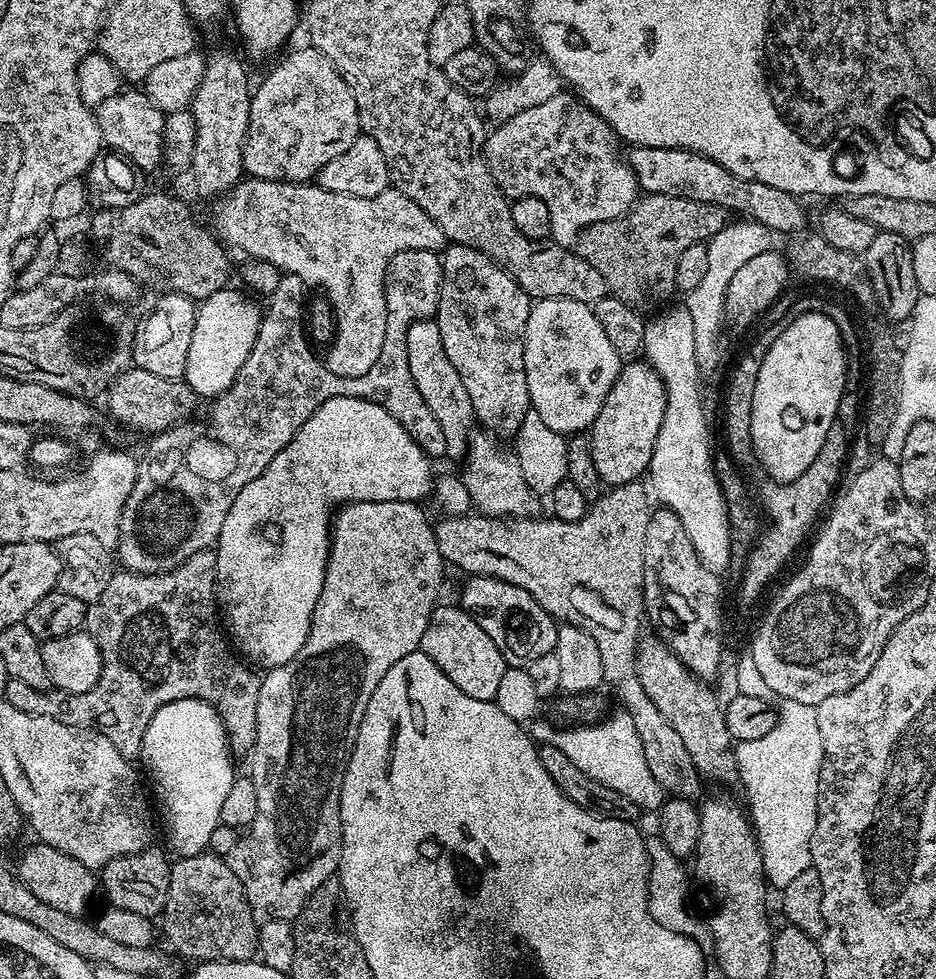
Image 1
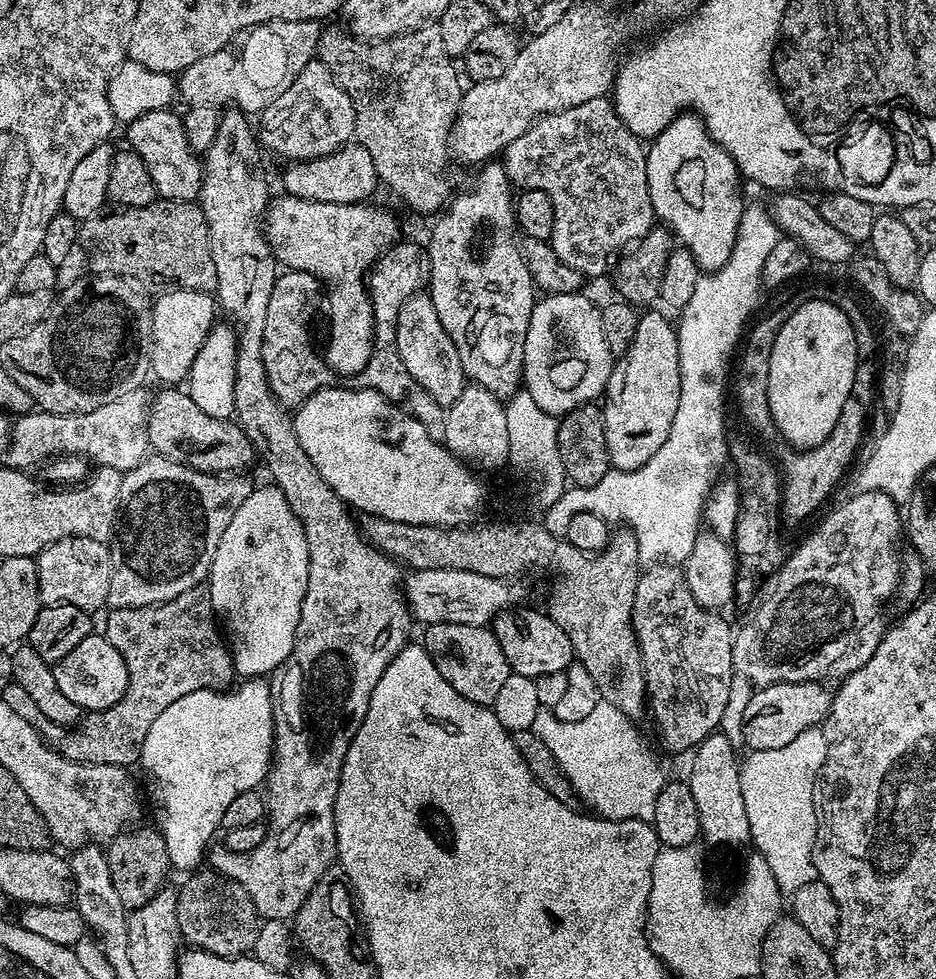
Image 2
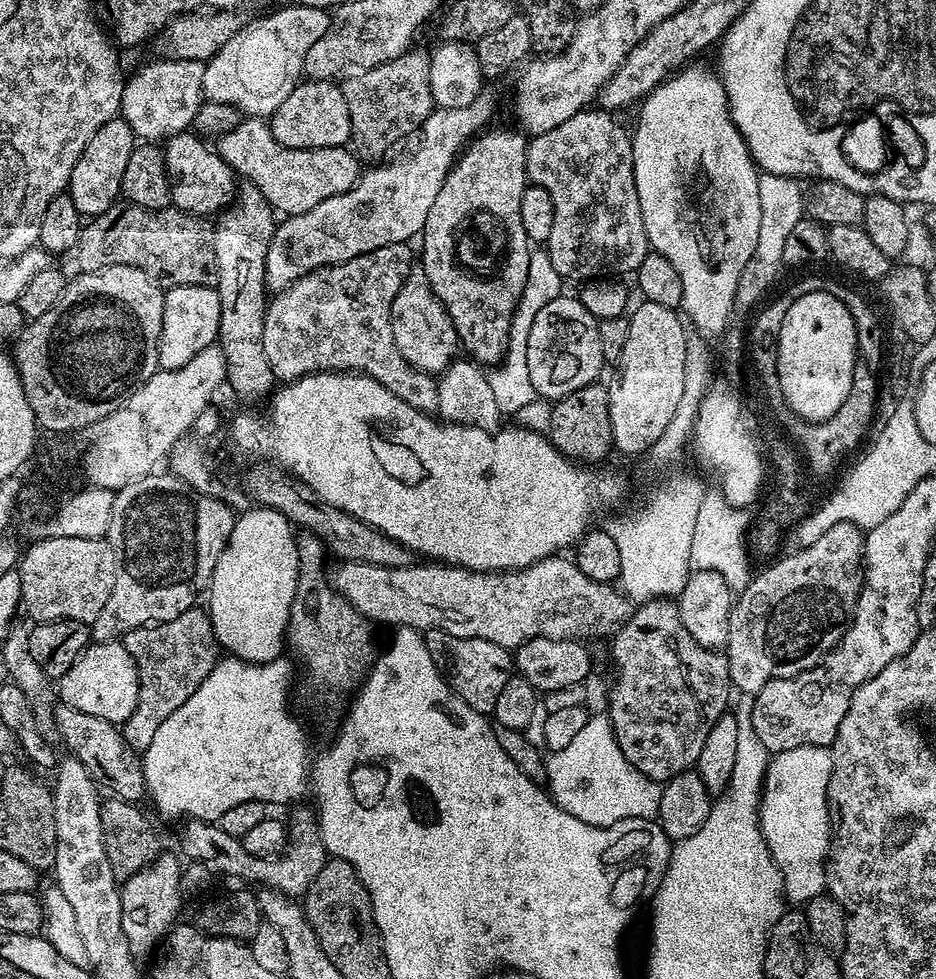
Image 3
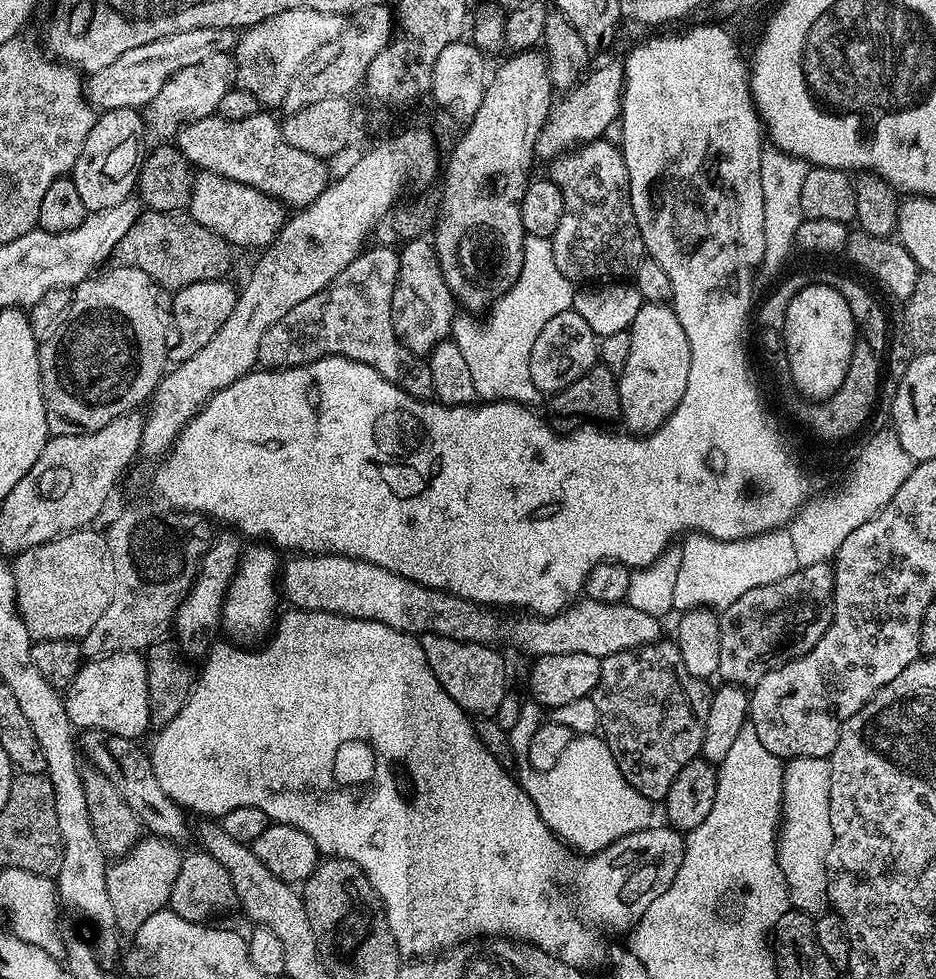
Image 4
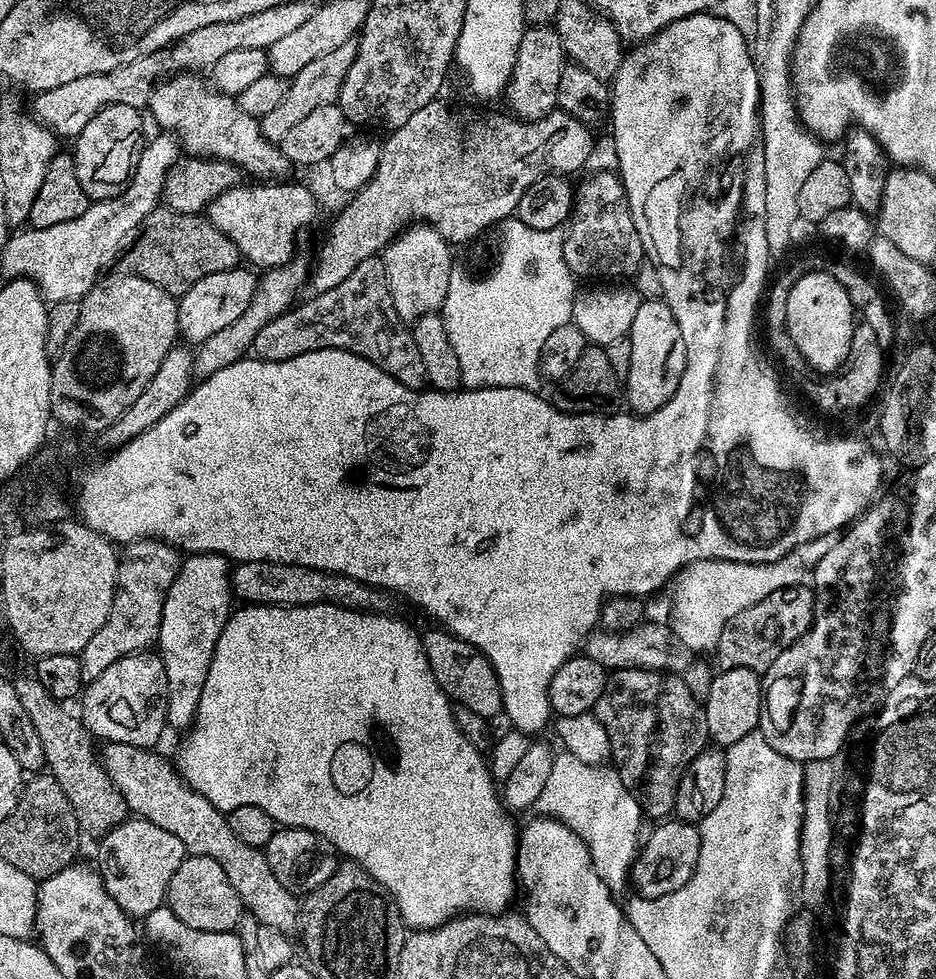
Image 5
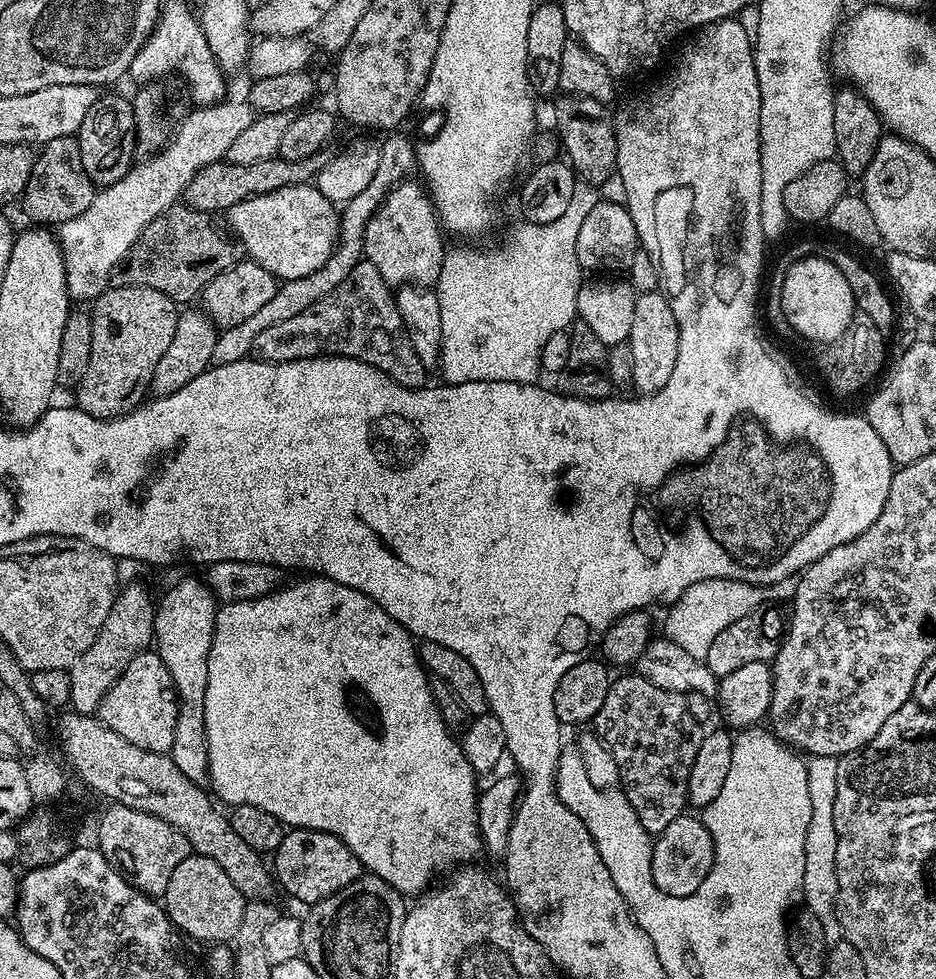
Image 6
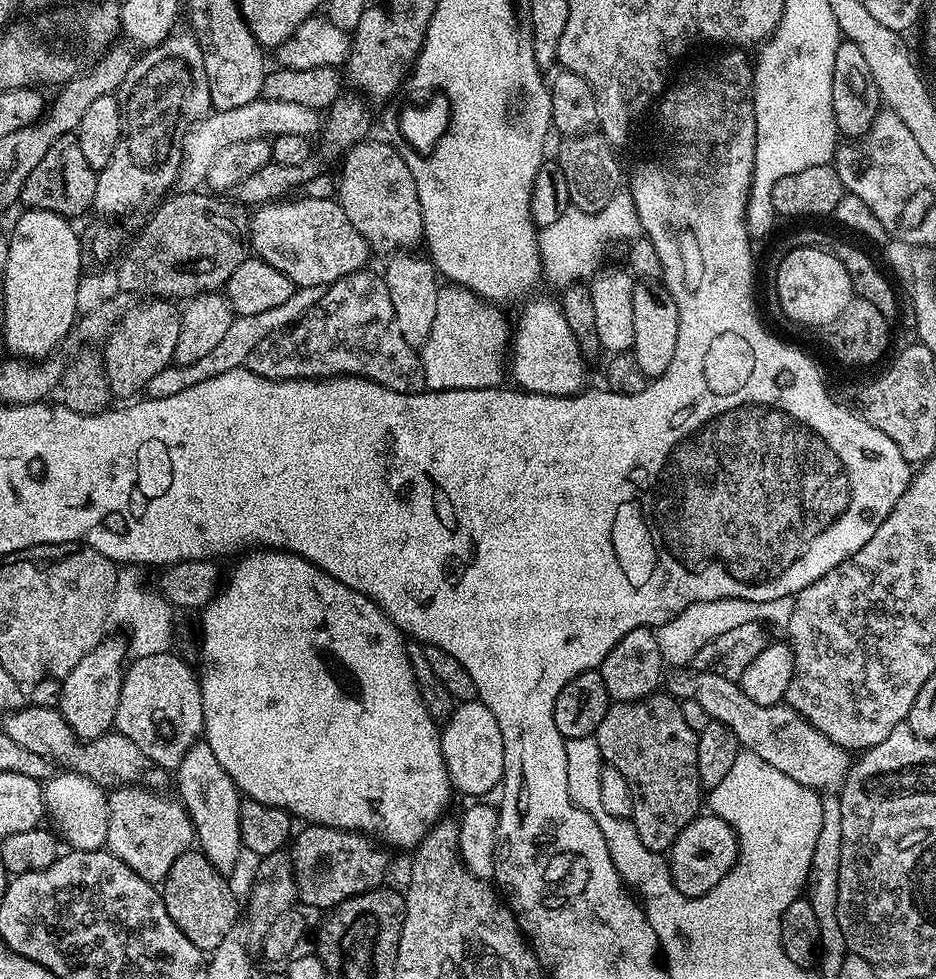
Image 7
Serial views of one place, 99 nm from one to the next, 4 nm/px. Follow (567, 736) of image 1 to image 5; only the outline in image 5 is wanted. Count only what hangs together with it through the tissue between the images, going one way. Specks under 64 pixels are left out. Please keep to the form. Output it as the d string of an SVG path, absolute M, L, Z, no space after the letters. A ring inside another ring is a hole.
M561 751L534 808L539 815L562 822L582 840L588 847L594 870L598 870L598 878L606 882L611 892L620 894L624 887L629 887L632 864L646 832L646 817L615 767L588 765L574 754Z

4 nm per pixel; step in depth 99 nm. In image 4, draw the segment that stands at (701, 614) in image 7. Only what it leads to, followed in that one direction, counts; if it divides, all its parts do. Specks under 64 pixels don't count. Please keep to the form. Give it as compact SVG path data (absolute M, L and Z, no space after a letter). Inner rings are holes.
M787 527L752 536L748 540L719 540L703 534L688 534L678 548L680 565L674 585L673 609L677 613L696 609L723 610L738 602L742 594L770 582L782 582L800 567L794 551L794 538Z

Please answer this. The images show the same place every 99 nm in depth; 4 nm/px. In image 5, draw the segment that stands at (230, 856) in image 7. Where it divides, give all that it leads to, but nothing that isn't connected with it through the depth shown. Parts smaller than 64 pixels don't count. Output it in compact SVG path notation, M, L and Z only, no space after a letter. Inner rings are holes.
M193 552L180 561L180 572L174 578L162 606L162 622L158 637L158 655L166 670L168 687L167 727L183 733L196 723L198 702L202 698L202 686L206 686L206 674L210 674L210 662L214 658L214 646L234 611L232 574L230 562L225 556L213 552Z

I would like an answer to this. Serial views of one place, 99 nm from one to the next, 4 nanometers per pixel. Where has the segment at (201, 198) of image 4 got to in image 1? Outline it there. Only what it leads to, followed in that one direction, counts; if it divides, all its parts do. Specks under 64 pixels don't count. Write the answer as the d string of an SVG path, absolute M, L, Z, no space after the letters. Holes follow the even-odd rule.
M121 90L110 98L103 100L101 104L94 108L96 120L100 124L100 133L113 153L119 154L132 161L137 168L147 170L147 168L161 167L164 157L164 117L165 112L150 98L143 90L127 92Z

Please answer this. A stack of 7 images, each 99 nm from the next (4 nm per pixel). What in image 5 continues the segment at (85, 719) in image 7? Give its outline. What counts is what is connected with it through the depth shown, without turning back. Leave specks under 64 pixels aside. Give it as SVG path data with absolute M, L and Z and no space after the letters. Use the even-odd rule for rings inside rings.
M133 540L123 549L116 565L116 593L110 614L106 622L102 622L102 630L98 630L98 634L94 634L94 638L90 638L78 654L85 682L98 678L98 674L102 674L106 666L118 662L118 658L147 649L151 645L148 643L159 637L162 606L174 578L180 572L181 559L177 549L163 544L161 540Z

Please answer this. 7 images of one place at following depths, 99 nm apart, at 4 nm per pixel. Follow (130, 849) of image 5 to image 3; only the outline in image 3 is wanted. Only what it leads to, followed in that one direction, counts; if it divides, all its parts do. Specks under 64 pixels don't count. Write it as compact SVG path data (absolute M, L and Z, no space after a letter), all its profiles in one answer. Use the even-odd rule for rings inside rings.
M157 855L151 864L147 864L138 874L134 874L120 884L122 930L126 933L126 942L130 942L133 956L137 958L143 958L152 947L155 949L167 936L169 930L181 919L180 875L182 864L175 855L173 856Z

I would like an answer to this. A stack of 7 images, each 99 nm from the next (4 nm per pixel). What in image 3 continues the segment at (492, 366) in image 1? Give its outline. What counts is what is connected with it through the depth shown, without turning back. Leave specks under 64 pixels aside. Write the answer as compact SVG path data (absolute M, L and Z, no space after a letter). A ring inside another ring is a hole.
M485 130L475 137L452 165L434 206L430 206L430 214L426 214L424 253L418 256L419 263L424 263L424 277L454 322L460 348L481 366L495 366L508 353L510 326L526 286L533 253L522 226L522 194L530 184L526 170L529 137L520 130L492 131Z

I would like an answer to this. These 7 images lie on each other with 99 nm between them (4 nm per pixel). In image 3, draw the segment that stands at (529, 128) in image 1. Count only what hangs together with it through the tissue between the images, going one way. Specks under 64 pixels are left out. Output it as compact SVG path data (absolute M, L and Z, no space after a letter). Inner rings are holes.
M585 110L574 114L574 118L566 118L562 126L554 126L554 130L546 130L546 134L533 136L528 142L528 153L526 154L526 170L532 184L542 186L546 194L554 202L554 230L550 230L550 238L546 242L546 250L550 254L550 262L554 262L554 270L565 281L576 280L575 282L587 282L597 278L616 278L619 272L635 273L642 258L649 254L648 239L646 238L646 226L642 226L642 206L638 206L638 186L634 186L634 154L632 153L632 137L629 129L623 128L615 120L613 113L608 110Z

